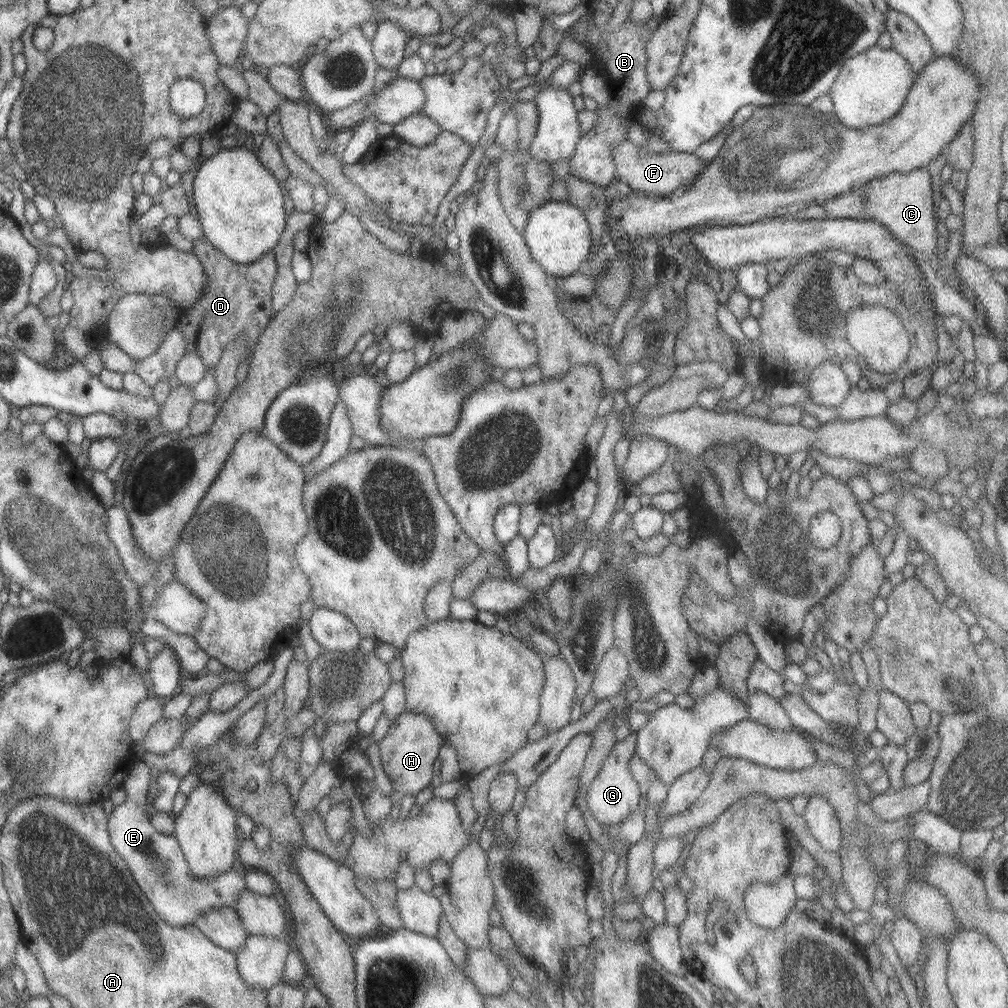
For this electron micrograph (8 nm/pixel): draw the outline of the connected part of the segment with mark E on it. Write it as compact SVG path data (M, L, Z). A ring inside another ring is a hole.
M137 762L133 764L133 768L127 772L123 778L121 787L125 792L125 800L117 805L113 805L113 809L107 814L107 832L109 842L115 849L115 852L123 859L133 881L139 887L139 890L145 895L157 916L168 926L175 928L193 925L199 916L203 916L209 910L217 910L217 908L235 906L235 900L239 896L241 890L245 890L244 871L239 871L237 865L219 875L213 875L209 879L195 879L187 867L187 861L183 858L179 845L173 835L163 835L154 829L149 820L151 811L148 808L149 798L152 792L153 778L149 774L149 770L145 768L145 764Z

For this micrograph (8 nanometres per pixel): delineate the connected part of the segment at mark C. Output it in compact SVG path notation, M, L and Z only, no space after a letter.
M925 167L909 172L889 172L867 184L863 189L863 214L865 219L873 220L883 226L899 243L907 246L911 252L923 259L938 258L934 254L937 244L935 231L936 210L933 199L930 176Z

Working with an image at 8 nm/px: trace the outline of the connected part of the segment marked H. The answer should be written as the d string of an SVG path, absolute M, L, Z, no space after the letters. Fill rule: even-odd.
M403 711L397 715L378 741L381 768L391 782L392 790L401 796L415 796L433 781L433 762L443 744L429 719L423 714Z

